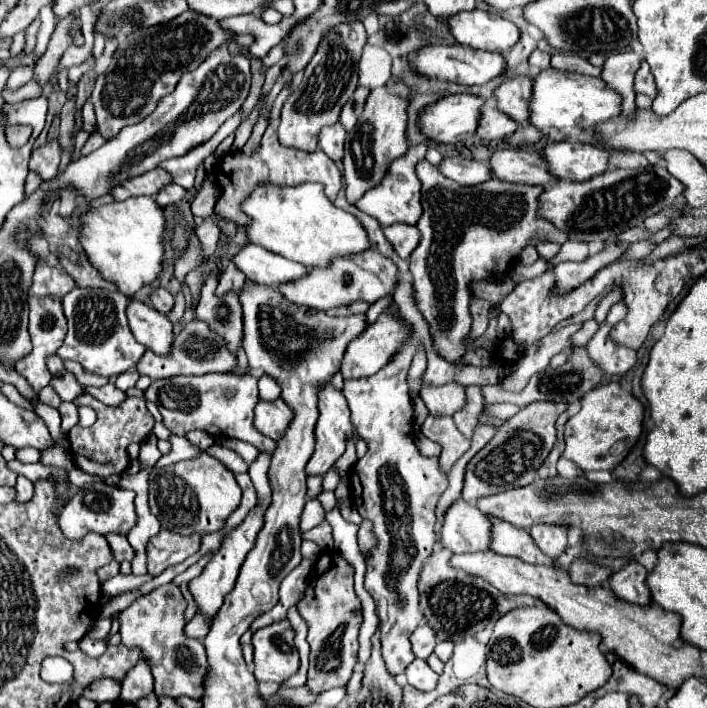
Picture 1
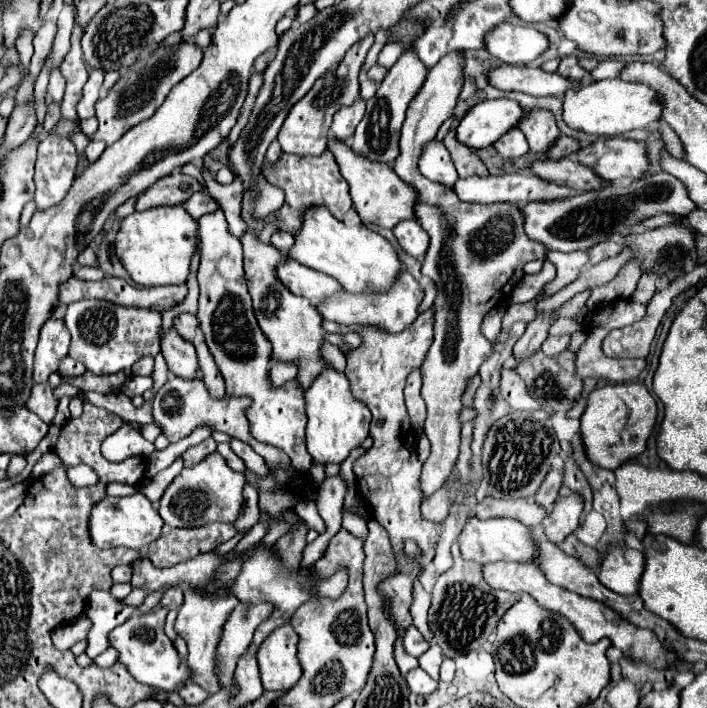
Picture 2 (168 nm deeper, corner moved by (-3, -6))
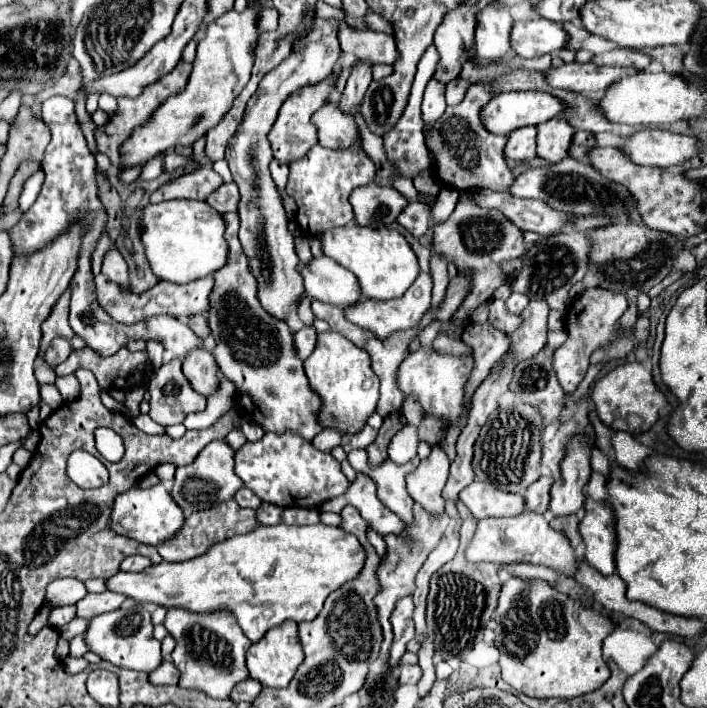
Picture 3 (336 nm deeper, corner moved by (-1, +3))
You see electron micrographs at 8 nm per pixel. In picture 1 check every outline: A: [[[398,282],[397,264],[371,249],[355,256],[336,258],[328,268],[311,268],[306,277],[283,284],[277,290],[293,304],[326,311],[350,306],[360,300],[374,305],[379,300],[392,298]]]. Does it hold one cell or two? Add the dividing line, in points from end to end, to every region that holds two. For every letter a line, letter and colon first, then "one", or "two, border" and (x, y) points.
A: one

